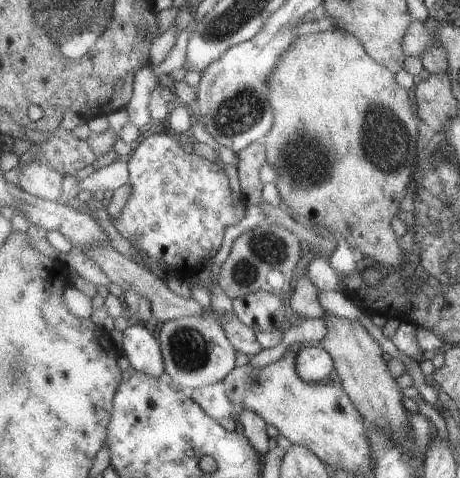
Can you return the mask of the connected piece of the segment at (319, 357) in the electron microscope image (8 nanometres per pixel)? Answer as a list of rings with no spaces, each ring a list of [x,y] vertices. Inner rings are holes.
[[[305,347],[297,357],[299,373],[305,381],[313,383],[326,383],[328,377],[336,369],[333,354],[325,347]]]

